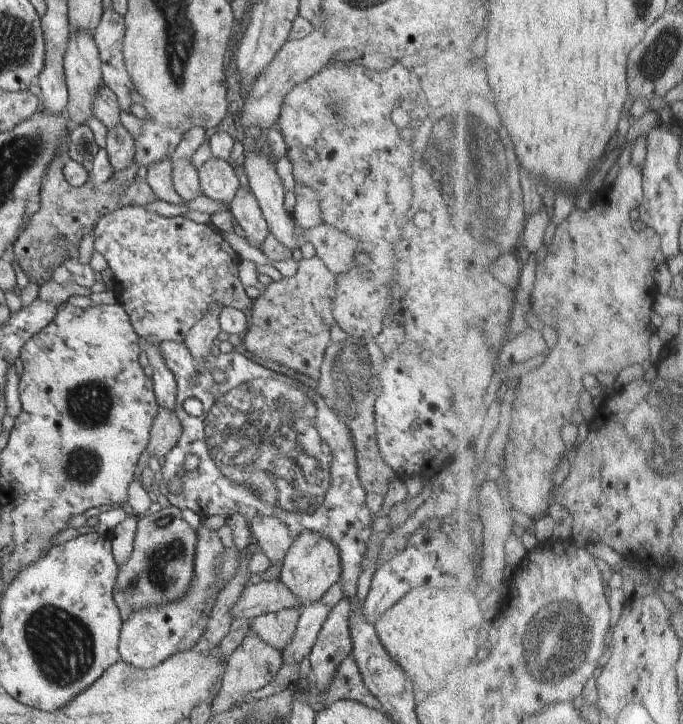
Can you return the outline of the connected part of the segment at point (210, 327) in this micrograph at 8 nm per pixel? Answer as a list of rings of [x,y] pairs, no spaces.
[[[214,308],[212,312],[204,315],[186,335],[184,344],[198,363],[202,363],[211,354],[210,350],[212,350],[214,340],[221,331],[219,323],[221,310]]]

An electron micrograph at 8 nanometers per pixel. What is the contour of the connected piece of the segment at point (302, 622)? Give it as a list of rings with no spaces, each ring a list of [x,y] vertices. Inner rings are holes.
[[[312,602],[301,610],[294,636],[282,650],[284,664],[299,663],[309,658],[318,633],[331,611],[330,607],[319,602]]]

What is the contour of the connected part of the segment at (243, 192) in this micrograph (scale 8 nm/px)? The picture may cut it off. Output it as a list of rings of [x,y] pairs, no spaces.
[[[240,186],[230,204],[230,210],[244,229],[244,238],[249,244],[257,248],[262,246],[269,234],[269,226],[251,189]]]

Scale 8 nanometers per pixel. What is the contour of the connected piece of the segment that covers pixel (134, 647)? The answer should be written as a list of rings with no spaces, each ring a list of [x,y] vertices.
[[[202,524],[199,526],[194,551],[193,579],[190,581],[187,591],[175,601],[156,606],[148,605],[132,611],[128,620],[122,623],[119,636],[119,655],[124,662],[140,668],[156,667],[157,664],[163,663],[173,654],[189,651],[195,646],[205,633],[205,626],[208,624],[212,608],[219,596],[219,592],[217,593],[217,583],[219,582],[217,567],[221,564],[221,557],[225,552],[225,548],[217,530],[211,530]]]

